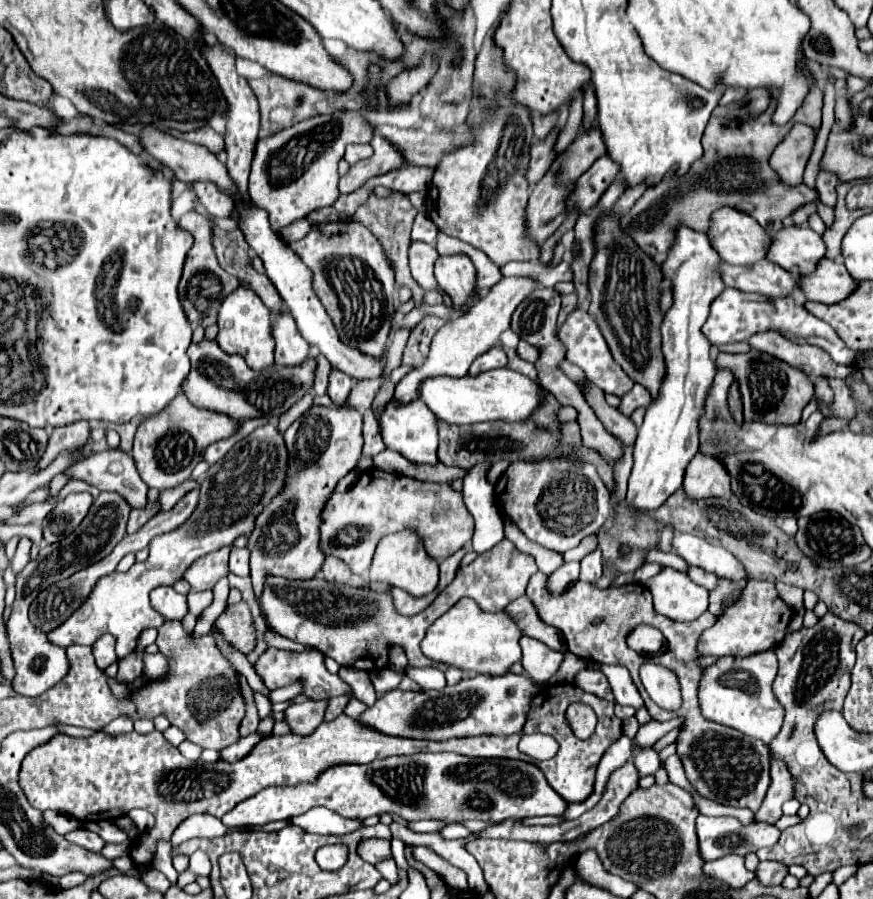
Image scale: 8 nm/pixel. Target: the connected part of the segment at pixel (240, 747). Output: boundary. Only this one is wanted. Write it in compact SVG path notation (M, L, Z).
M257 732L249 734L247 738L241 738L237 744L221 750L221 760L225 760L225 762L237 762L237 760L241 760L251 750L251 746L257 744L259 740L261 740L261 736Z

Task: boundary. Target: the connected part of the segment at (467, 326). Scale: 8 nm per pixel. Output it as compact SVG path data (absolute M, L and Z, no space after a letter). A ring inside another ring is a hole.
M511 276L511 278L501 278L493 288L489 288L479 300L475 300L465 312L459 314L459 318L445 322L443 328L437 330L437 334L433 336L431 348L429 348L429 356L425 358L425 362L417 368L413 368L397 386L395 386L395 394L393 394L393 402L397 404L409 404L413 400L419 398L421 394L421 384L425 378L433 378L433 376L449 376L449 378L461 378L467 374L471 362L481 356L483 352L487 352L489 348L493 348L501 336L501 332L505 332L509 328L511 322L511 314L513 310L535 290L537 280L533 280L531 276Z

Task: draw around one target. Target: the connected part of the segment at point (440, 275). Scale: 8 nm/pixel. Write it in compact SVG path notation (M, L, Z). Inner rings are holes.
M467 254L439 256L435 262L435 280L443 292L447 292L457 310L467 308L467 302L475 288L475 268Z

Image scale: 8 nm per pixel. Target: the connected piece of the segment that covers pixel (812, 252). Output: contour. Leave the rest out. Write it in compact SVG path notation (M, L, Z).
M807 224L783 228L773 238L773 250L769 250L769 260L777 262L791 274L807 276L811 274L819 260L825 258L827 246L823 238L813 232Z

